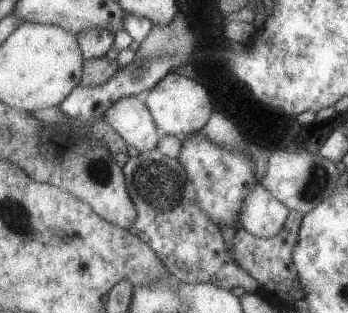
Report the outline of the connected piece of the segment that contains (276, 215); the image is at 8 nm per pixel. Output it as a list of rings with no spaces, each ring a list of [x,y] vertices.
[[[258,182],[255,190],[244,200],[239,226],[257,238],[268,239],[282,230],[289,212],[282,202]]]

